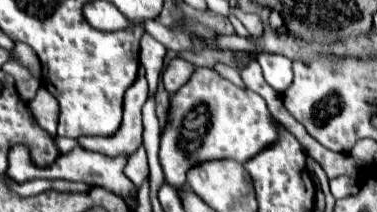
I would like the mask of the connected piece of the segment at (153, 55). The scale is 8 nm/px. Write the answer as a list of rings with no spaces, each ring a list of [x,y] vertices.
[[[143,35],[141,39],[141,51],[139,51],[139,59],[147,71],[147,79],[149,79],[149,97],[155,95],[157,89],[157,81],[159,81],[159,73],[163,67],[163,57],[165,57],[165,47],[155,41],[151,35]]]

